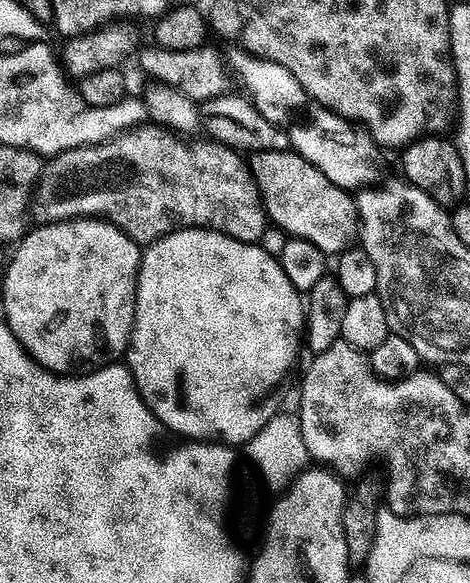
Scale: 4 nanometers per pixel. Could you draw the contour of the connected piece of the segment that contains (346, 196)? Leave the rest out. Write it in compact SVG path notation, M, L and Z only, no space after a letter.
M254 151L247 166L261 194L261 204L270 224L286 236L311 241L326 256L333 257L358 238L359 220L354 196L346 188L335 185L296 151Z

